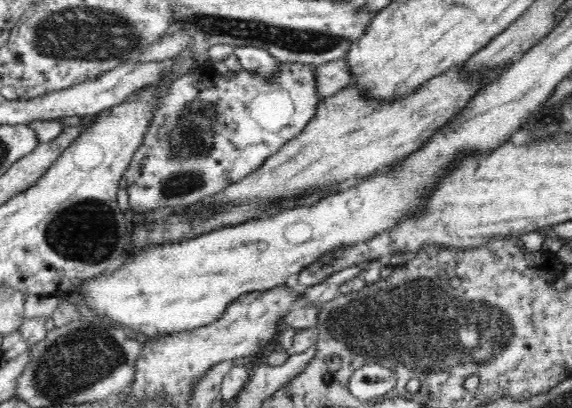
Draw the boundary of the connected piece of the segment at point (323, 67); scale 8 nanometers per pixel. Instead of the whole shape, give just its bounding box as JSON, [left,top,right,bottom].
[314,58,351,99]

